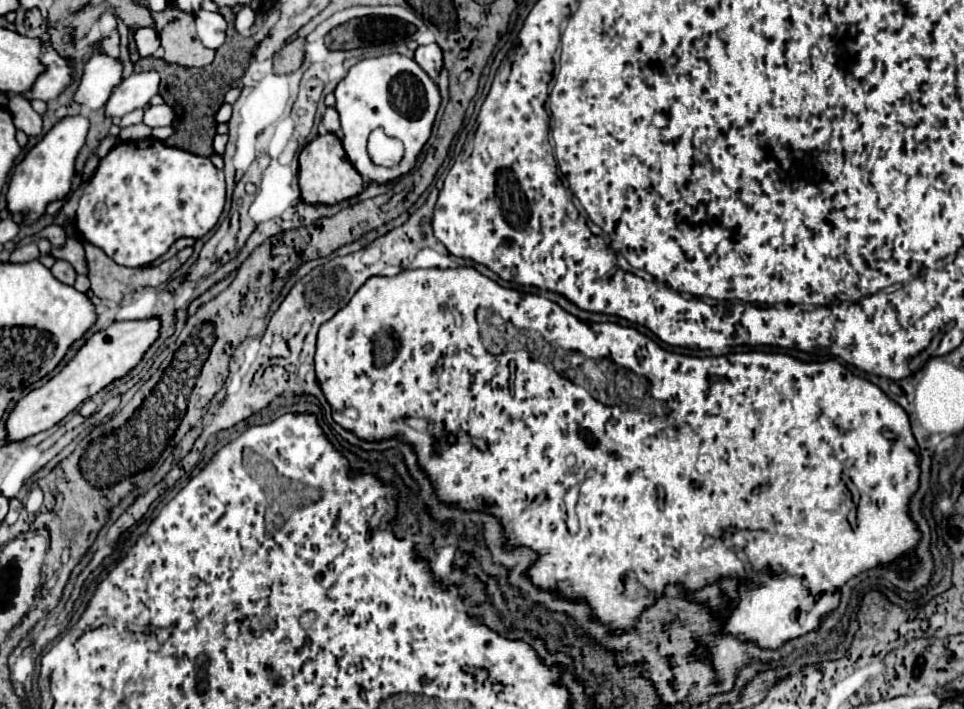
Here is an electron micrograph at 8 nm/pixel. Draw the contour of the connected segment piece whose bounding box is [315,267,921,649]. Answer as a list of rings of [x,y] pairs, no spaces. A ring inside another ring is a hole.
[[[457,267],[457,269],[411,269],[411,271],[403,271],[395,277],[371,277],[367,279],[367,283],[353,295],[353,299],[333,317],[329,319],[327,323],[321,325],[319,329],[319,335],[317,335],[317,351],[315,351],[315,377],[317,377],[317,383],[327,399],[327,403],[331,405],[333,409],[333,421],[337,425],[341,425],[343,429],[355,433],[359,439],[363,441],[385,441],[385,439],[399,439],[407,445],[411,445],[411,449],[415,451],[417,455],[417,463],[419,467],[425,471],[427,479],[431,481],[433,485],[433,491],[437,495],[437,499],[441,503],[447,503],[447,505],[453,505],[453,507],[459,507],[459,509],[465,509],[465,511],[483,511],[483,513],[489,513],[489,515],[495,515],[503,529],[505,529],[505,537],[507,537],[507,543],[505,543],[505,549],[513,549],[513,547],[527,547],[531,549],[537,557],[537,561],[525,571],[525,575],[529,577],[529,581],[543,589],[543,591],[557,591],[561,597],[569,599],[569,601],[585,601],[589,607],[591,607],[591,613],[593,613],[593,619],[599,621],[601,625],[605,625],[613,635],[621,635],[625,631],[633,631],[637,629],[639,625],[639,617],[641,613],[655,605],[655,599],[657,595],[663,593],[663,589],[669,585],[669,583],[681,583],[681,587],[685,589],[685,595],[687,597],[693,597],[693,601],[697,601],[699,605],[705,605],[711,615],[717,615],[717,617],[723,617],[723,633],[725,635],[733,635],[735,639],[739,641],[753,641],[757,643],[757,647],[761,649],[779,649],[783,647],[787,641],[795,639],[795,637],[801,637],[801,635],[807,635],[811,631],[817,631],[819,625],[821,625],[821,619],[835,611],[837,605],[839,605],[839,599],[841,599],[841,593],[839,589],[855,575],[867,571],[867,569],[875,569],[877,565],[885,565],[889,569],[895,569],[899,577],[907,577],[911,575],[911,565],[915,565],[919,559],[915,557],[915,547],[917,543],[921,541],[921,531],[917,529],[917,523],[909,517],[909,497],[913,497],[913,493],[917,493],[919,489],[919,475],[921,475],[921,469],[919,469],[919,457],[915,453],[915,437],[911,433],[911,427],[909,427],[909,417],[907,413],[903,411],[903,407],[899,407],[893,399],[889,399],[877,385],[873,385],[871,381],[867,379],[861,379],[857,375],[853,375],[847,367],[843,367],[839,361],[835,359],[829,359],[829,361],[813,361],[813,363],[805,363],[805,361],[799,361],[791,355],[783,355],[783,353],[763,353],[763,351],[747,351],[747,353],[729,353],[729,355],[721,355],[721,357],[691,357],[691,355],[679,355],[679,353],[673,353],[673,351],[665,351],[663,347],[659,347],[653,339],[649,339],[647,335],[639,333],[637,329],[633,327],[623,327],[623,325],[617,325],[617,323],[585,323],[585,321],[579,321],[575,315],[563,311],[557,303],[545,299],[545,297],[539,297],[539,295],[521,295],[517,293],[515,289],[505,289],[501,285],[497,285],[495,281],[491,281],[489,277],[481,275],[479,271],[471,269],[471,267]],[[481,309],[481,315],[485,317],[491,317],[491,323],[493,323],[493,317],[497,317],[497,329],[493,327],[491,329],[491,337],[483,337],[481,331],[479,331],[479,323],[477,323],[477,313]],[[509,321],[515,321],[515,327],[509,327]],[[511,361],[515,365],[515,381],[513,381],[513,391],[511,391]],[[555,363],[561,363],[561,365],[567,365],[569,369],[569,375],[563,373],[563,369],[559,371],[555,367]],[[655,399],[665,399],[669,409],[671,409],[671,415],[669,411],[665,411],[665,407],[657,407],[659,403]],[[581,429],[587,429],[593,433],[593,437],[597,439],[597,447],[589,447],[579,431]],[[475,441],[483,443],[483,449],[479,449],[475,445]],[[567,455],[573,455],[575,457],[575,465],[567,465]],[[699,455],[711,455],[713,461],[715,461],[715,467],[713,471],[701,475],[697,469],[695,469],[695,461]],[[571,487],[579,487],[579,497],[577,497],[577,505],[575,505],[575,515],[577,515],[577,521],[579,521],[579,529],[577,533],[571,533],[567,529],[567,505],[565,505],[565,495],[569,493]],[[855,505],[855,513],[857,513],[857,527],[851,527],[849,519],[847,519],[847,511],[851,511]],[[725,577],[733,577],[737,579],[741,585],[737,587],[737,593],[739,593],[739,601],[733,605],[731,599],[721,591],[721,581]]]

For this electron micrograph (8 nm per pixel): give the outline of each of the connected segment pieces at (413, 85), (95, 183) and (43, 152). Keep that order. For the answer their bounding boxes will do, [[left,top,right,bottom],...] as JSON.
[[335,53,441,185],[75,137,225,267],[7,115,89,223]]

